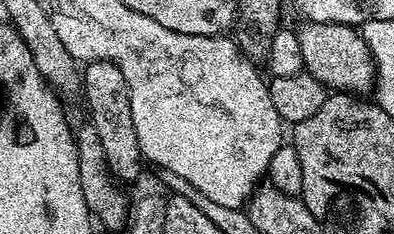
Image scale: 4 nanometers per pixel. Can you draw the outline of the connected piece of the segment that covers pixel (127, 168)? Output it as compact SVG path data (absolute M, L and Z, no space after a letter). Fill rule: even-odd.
M108 61L85 63L81 85L85 107L89 110L87 119L92 123L95 133L99 133L109 172L122 184L131 182L141 171L143 156L139 149L139 137L135 137L135 121L131 121L131 97L123 73Z

